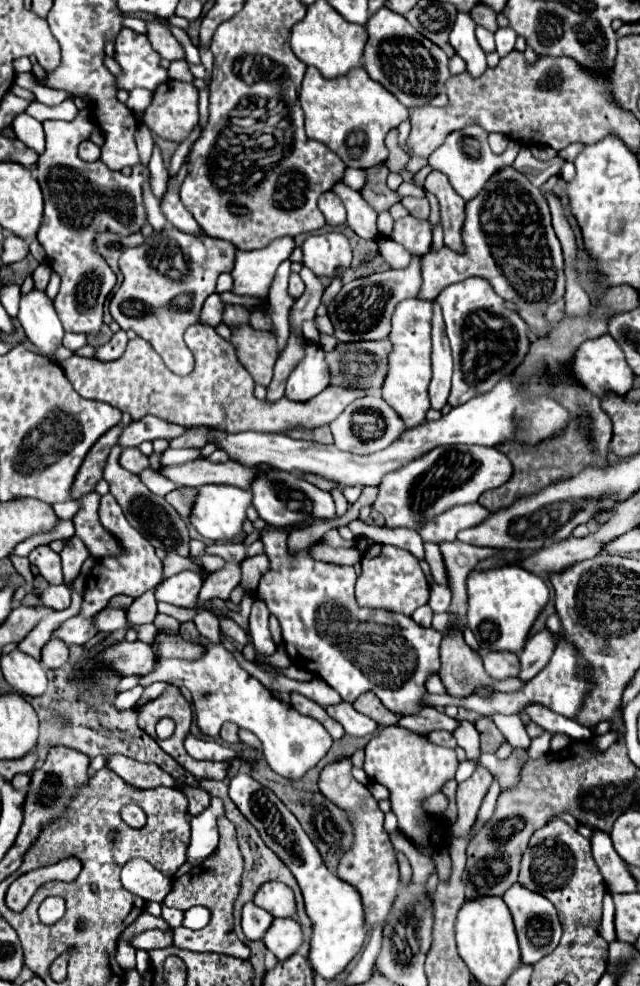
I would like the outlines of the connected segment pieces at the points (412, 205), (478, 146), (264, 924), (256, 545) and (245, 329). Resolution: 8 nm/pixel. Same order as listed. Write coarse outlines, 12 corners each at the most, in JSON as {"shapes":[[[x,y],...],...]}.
{"shapes":[[[403,198],[401,204],[413,218],[429,218],[425,198]],[[477,126],[453,132],[429,156],[467,202],[511,166],[519,146],[493,154]],[[253,902],[243,906],[241,924],[249,940],[261,940],[273,916]],[[223,542],[205,548],[205,554],[221,556],[225,562],[241,564],[261,554],[263,542]],[[249,324],[231,326],[237,358],[257,384],[273,378],[277,342]]]}

